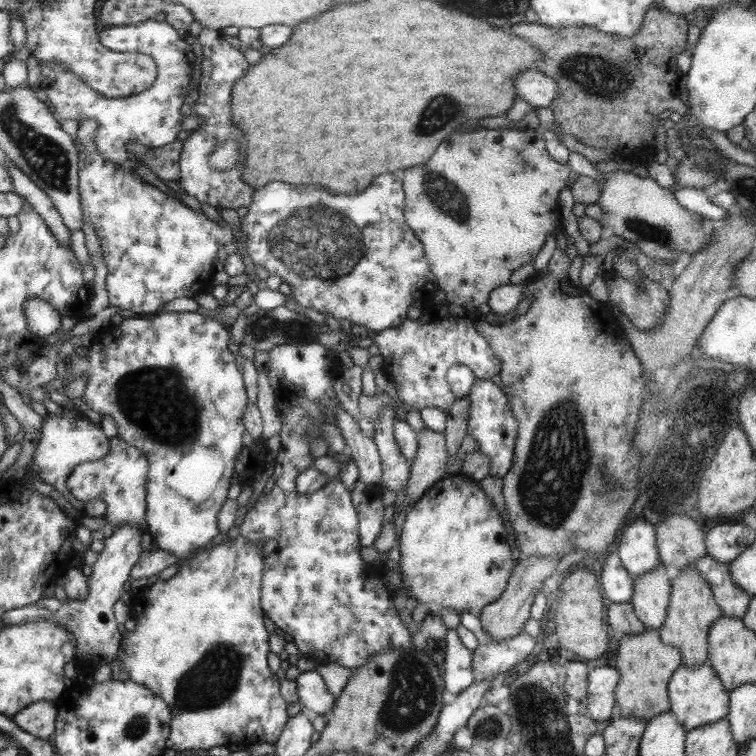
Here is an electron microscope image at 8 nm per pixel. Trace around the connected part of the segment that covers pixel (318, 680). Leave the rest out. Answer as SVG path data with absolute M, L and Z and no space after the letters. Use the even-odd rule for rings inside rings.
M315 669L301 671L295 677L294 683L296 684L298 704L309 715L321 715L326 710L333 710L336 698L333 694L329 694L321 675Z

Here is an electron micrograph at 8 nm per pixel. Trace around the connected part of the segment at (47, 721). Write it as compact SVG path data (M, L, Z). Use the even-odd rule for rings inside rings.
M52 701L36 702L25 707L13 720L20 728L43 740L50 740L56 732L59 709Z

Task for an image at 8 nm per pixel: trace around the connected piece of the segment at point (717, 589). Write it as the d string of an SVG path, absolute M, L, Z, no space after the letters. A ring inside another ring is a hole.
M707 554L693 564L701 577L708 582L723 615L741 619L752 596L741 590L737 584L733 584L728 564L717 562Z

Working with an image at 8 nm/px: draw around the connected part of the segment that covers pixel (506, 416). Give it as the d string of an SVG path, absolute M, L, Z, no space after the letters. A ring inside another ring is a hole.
M475 379L469 396L469 419L467 419L466 435L477 442L477 452L489 458L489 476L502 478L511 470L515 442L517 436L516 415L508 404L508 397L499 385L490 379Z

